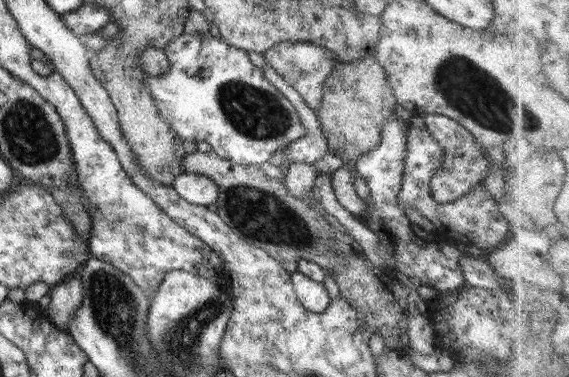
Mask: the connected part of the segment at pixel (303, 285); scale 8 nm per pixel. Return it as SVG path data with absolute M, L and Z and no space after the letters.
M301 271L290 273L298 302L310 312L321 315L330 304L330 294L321 282L311 280Z

